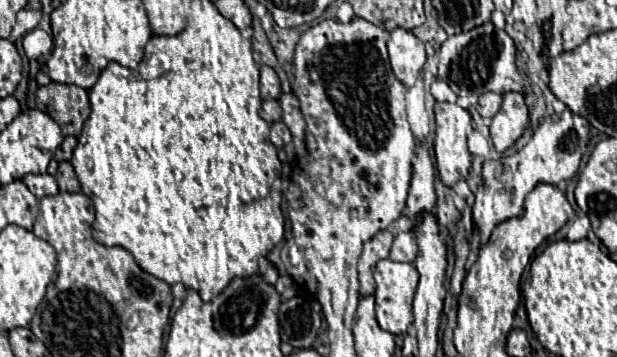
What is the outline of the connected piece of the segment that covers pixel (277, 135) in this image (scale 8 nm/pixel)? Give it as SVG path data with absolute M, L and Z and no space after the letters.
M276 121L274 125L272 125L272 133L270 133L270 141L280 149L280 147L284 147L286 143L290 143L292 141L292 135L290 135L290 131L288 131L288 127L282 123L282 121Z

